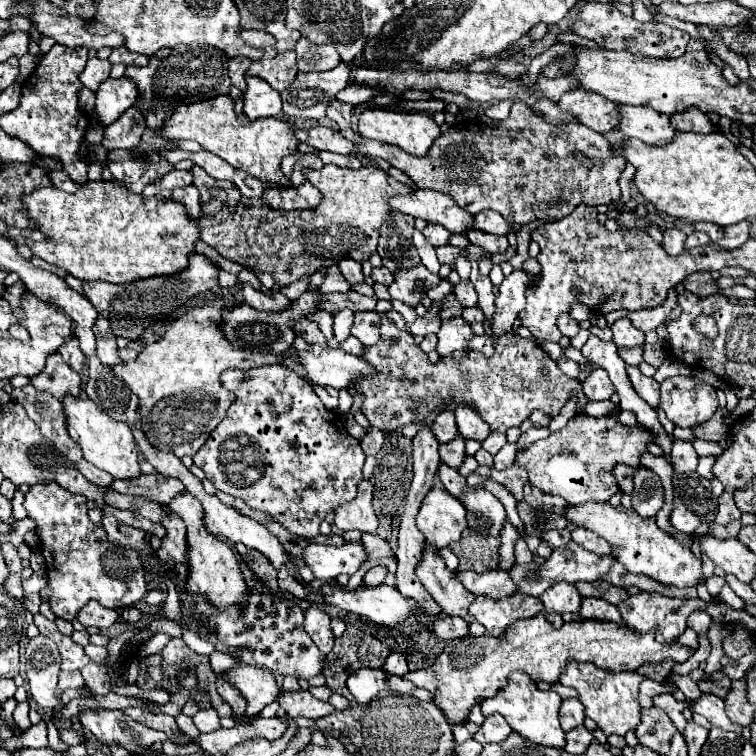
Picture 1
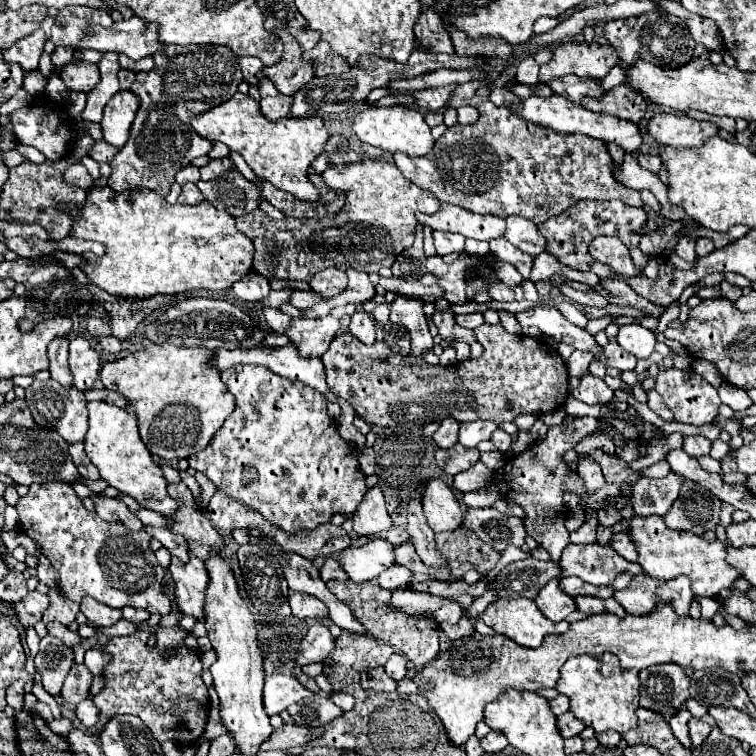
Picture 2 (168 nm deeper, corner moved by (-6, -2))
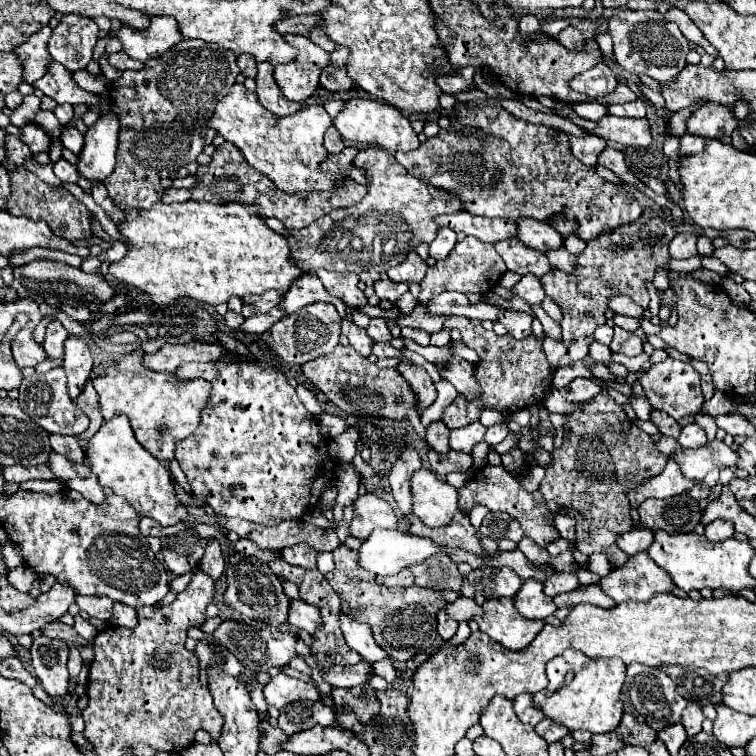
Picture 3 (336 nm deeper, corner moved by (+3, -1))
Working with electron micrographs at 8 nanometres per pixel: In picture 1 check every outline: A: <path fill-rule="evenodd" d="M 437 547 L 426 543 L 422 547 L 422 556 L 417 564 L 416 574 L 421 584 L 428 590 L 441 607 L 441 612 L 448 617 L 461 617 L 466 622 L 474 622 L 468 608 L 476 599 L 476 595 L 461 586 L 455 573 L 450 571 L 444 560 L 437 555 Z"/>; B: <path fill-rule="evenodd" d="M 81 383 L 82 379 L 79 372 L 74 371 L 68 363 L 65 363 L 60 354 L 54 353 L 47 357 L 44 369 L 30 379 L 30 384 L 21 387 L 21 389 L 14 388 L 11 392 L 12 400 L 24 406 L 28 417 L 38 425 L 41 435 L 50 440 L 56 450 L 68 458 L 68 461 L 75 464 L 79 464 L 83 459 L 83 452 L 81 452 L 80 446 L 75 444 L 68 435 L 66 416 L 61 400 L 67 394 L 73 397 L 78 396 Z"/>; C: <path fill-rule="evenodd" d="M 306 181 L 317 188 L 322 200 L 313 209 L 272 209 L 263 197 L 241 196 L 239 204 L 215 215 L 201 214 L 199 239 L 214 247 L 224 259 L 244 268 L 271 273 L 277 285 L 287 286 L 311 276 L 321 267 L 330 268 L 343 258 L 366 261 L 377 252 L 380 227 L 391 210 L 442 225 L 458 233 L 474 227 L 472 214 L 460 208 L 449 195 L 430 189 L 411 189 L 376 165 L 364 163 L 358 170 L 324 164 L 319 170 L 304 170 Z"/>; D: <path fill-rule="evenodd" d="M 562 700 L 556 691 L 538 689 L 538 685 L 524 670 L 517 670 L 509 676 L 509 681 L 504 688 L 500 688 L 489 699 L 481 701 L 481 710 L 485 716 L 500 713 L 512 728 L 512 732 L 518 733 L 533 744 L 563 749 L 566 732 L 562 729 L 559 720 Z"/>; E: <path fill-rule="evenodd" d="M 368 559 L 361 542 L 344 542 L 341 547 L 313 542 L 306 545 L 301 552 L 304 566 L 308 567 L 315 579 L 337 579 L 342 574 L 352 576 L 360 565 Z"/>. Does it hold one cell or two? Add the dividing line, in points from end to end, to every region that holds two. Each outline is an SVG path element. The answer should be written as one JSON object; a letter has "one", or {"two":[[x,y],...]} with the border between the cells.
{"A":"one","B":{"two":[[28,384],[43,392],[50,392],[60,400]]},"C":{"two":[[413,192],[399,193],[392,196],[386,202],[391,209]]},"D":"one","E":"one"}

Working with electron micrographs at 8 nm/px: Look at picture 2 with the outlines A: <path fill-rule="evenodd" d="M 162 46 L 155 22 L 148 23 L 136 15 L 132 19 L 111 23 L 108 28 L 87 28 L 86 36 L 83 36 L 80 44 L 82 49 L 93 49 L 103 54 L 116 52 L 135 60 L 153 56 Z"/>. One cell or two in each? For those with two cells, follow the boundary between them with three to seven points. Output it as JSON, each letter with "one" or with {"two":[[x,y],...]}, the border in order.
{"A":"one"}

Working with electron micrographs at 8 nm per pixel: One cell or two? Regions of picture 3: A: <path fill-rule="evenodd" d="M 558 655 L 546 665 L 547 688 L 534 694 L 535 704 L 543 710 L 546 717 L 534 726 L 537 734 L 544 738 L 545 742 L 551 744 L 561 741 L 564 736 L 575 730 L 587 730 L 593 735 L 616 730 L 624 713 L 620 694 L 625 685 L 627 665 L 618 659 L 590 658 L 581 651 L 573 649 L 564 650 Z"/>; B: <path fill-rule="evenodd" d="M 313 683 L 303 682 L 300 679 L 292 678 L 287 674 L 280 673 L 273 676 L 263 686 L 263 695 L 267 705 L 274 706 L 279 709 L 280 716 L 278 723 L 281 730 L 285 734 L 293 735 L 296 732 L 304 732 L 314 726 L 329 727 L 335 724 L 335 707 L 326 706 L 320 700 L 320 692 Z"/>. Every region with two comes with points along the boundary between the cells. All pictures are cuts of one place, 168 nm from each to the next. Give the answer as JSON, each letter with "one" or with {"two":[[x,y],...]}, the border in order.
{"A":{"two":[[546,717],[558,721],[571,731]]},"B":{"two":[[319,700],[302,699],[290,701],[279,709]]}}

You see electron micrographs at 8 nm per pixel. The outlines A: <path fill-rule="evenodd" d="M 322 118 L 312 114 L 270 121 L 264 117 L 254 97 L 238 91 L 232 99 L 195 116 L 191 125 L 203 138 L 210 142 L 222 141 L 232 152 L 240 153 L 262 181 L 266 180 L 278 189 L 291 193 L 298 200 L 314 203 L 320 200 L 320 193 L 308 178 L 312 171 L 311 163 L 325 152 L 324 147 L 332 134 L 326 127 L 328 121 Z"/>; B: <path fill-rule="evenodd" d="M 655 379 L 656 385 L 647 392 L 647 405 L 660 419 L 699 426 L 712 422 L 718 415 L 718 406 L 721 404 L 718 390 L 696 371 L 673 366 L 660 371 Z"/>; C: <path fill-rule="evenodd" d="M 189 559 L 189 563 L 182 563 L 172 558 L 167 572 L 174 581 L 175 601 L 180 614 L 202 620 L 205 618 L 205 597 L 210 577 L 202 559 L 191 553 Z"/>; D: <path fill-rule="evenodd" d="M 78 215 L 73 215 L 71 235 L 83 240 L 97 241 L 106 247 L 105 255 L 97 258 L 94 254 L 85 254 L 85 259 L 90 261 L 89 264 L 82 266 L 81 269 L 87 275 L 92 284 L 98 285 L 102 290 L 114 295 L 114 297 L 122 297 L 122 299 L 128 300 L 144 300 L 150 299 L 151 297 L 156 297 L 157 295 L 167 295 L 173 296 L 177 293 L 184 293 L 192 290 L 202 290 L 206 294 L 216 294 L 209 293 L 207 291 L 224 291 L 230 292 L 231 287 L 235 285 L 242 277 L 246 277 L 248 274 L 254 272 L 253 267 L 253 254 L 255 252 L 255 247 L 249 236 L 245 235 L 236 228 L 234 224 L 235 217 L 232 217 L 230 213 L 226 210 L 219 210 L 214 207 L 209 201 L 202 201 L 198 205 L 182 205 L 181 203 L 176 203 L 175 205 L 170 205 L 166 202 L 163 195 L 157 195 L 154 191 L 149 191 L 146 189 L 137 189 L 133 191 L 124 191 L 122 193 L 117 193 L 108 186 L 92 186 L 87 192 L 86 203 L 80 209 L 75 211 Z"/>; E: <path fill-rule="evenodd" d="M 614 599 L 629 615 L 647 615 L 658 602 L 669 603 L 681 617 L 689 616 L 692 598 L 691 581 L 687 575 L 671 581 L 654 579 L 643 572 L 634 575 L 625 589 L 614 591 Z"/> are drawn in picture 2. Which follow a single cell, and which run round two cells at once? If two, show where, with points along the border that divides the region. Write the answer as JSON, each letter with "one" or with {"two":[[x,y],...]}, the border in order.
{"A":"one","B":{"two":[[653,389],[657,392],[674,420]]},"C":"one","D":"one","E":"one"}

